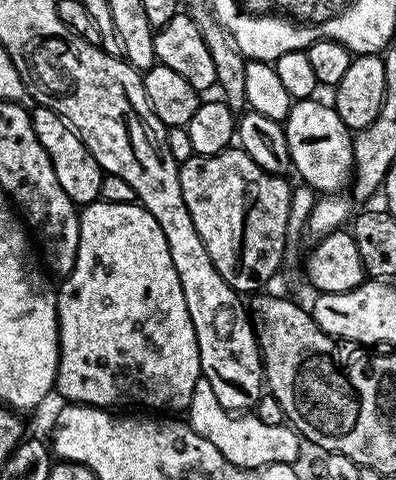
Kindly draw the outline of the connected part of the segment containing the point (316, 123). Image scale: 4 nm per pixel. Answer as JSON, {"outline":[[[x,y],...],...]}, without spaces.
{"outline":[[[320,98],[297,100],[282,123],[295,175],[300,175],[316,194],[336,194],[349,187],[354,171],[354,136],[331,103],[323,104]]]}

